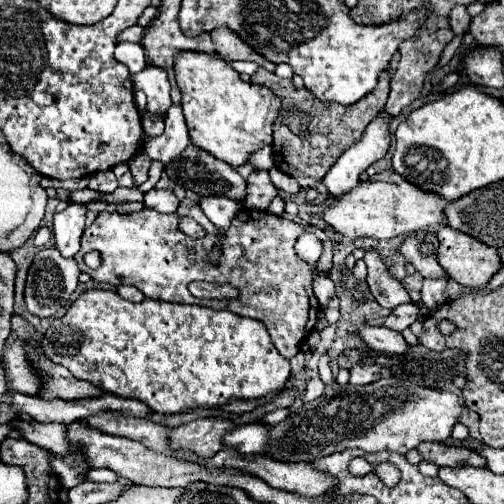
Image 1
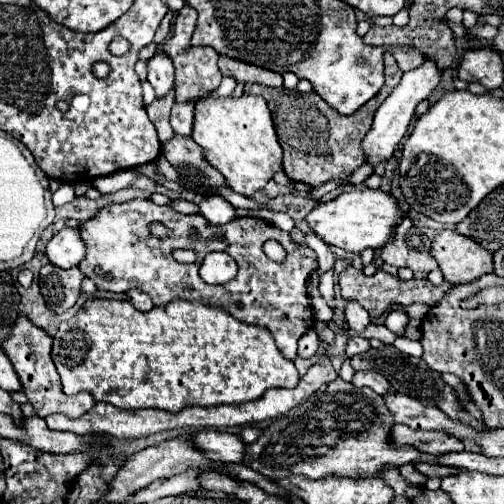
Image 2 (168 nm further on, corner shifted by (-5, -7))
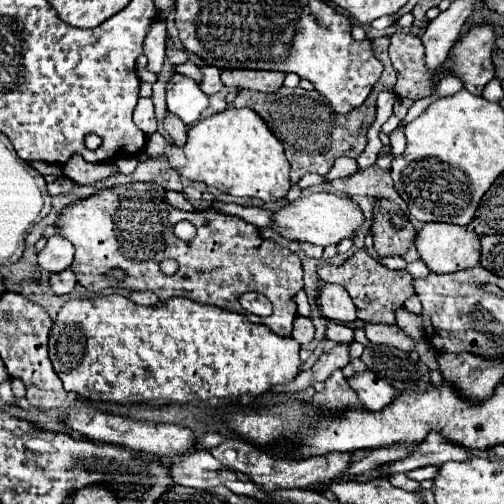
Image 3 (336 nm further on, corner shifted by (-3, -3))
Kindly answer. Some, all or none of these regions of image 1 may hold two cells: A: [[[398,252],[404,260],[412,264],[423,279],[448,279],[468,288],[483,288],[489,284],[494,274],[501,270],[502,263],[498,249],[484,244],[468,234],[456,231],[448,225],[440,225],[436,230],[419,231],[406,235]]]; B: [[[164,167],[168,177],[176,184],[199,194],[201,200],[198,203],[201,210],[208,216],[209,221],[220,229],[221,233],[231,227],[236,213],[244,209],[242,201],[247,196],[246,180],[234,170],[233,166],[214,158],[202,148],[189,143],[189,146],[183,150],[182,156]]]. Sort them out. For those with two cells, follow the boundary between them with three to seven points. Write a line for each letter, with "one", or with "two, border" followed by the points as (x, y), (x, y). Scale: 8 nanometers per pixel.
A: two, border (436, 230), (435, 235), (438, 239), (436, 257), (447, 275)
B: two, border (201, 199), (209, 195), (225, 195), (241, 201)

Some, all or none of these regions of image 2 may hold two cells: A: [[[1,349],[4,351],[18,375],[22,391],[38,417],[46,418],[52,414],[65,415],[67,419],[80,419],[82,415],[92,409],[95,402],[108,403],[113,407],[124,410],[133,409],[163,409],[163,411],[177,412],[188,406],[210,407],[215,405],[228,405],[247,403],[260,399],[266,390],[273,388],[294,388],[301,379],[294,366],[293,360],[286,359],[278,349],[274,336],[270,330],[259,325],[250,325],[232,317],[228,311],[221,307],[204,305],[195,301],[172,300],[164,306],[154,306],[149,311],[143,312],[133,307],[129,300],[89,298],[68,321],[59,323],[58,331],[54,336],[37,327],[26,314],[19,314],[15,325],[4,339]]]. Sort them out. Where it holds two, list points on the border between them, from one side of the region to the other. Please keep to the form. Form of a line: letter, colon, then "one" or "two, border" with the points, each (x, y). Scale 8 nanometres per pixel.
A: two, border (53, 336), (50, 356), (60, 377), (62, 390), (70, 395), (85, 391), (95, 401)

